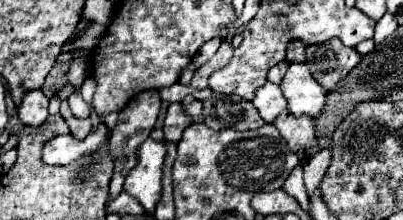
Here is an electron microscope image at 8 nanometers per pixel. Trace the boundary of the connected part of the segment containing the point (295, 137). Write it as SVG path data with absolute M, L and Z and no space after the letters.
M283 111L273 125L279 129L281 137L287 141L289 149L299 159L305 159L307 155L313 157L315 153L321 151L313 119L309 119L305 115L303 117L295 117L289 111Z

